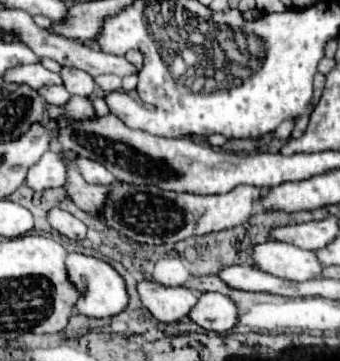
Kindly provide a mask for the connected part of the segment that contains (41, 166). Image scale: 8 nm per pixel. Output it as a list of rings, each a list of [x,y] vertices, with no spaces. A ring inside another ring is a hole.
[[[50,149],[42,159],[30,167],[26,185],[34,191],[62,187],[68,181],[68,163],[76,163],[78,153],[74,151],[54,151]]]

